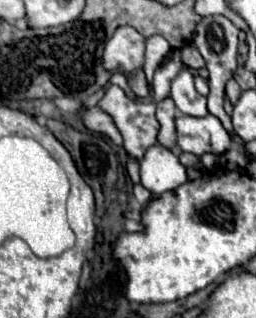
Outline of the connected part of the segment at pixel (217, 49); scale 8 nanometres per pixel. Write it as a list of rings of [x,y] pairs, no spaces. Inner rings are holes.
[[[205,16],[201,20],[201,24],[197,24],[195,28],[195,36],[193,36],[193,46],[199,50],[199,54],[203,56],[207,70],[209,70],[209,96],[207,96],[207,108],[211,114],[215,114],[221,122],[223,128],[227,132],[233,132],[231,126],[231,118],[225,114],[223,110],[223,98],[225,98],[225,84],[229,78],[233,78],[235,70],[237,70],[237,38],[239,38],[239,28],[227,20],[225,16]]]

